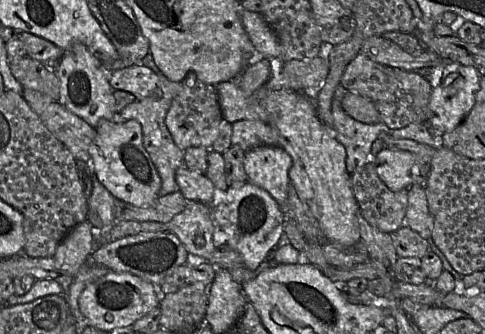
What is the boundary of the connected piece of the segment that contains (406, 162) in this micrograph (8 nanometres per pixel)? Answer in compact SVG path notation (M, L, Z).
M385 147L375 156L373 163L379 178L391 191L397 192L422 183L417 159L408 151Z

